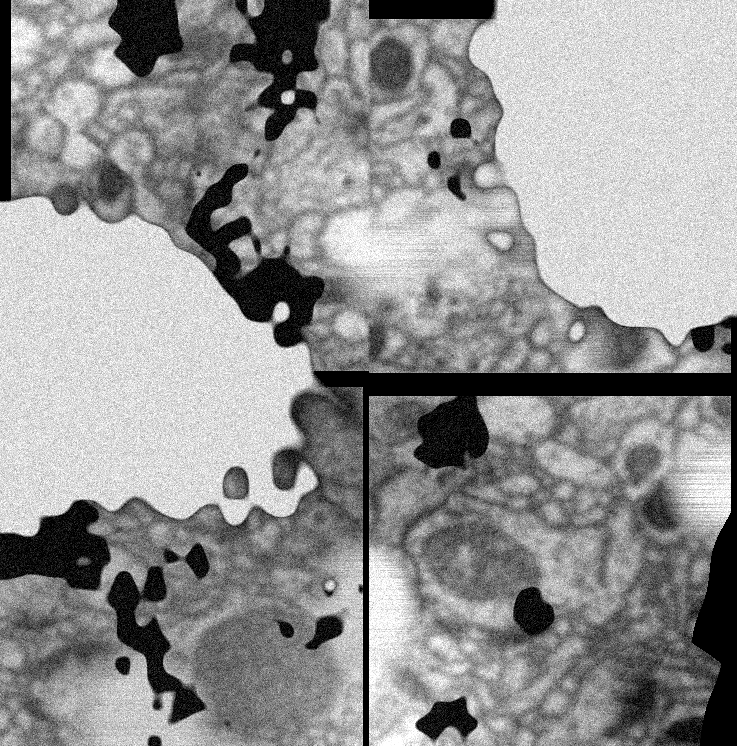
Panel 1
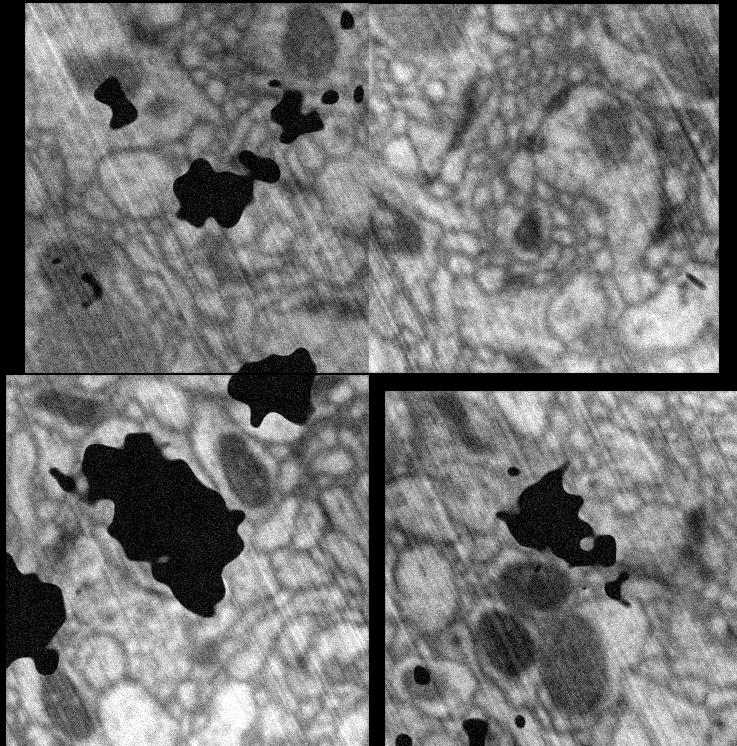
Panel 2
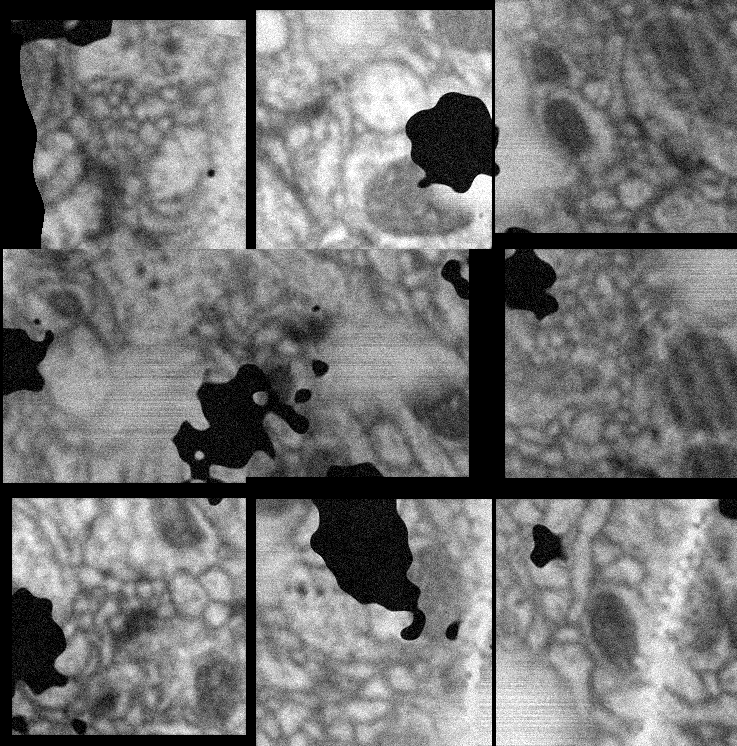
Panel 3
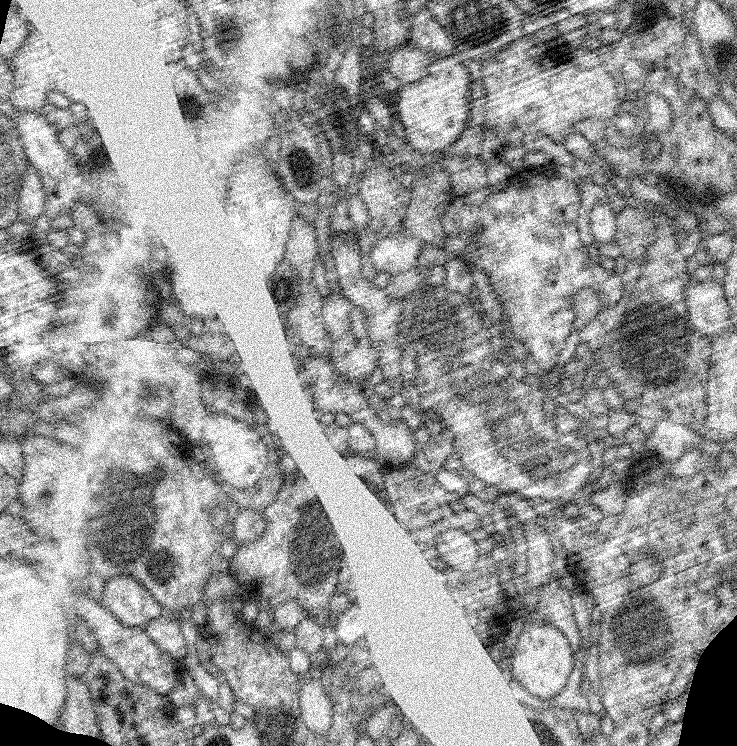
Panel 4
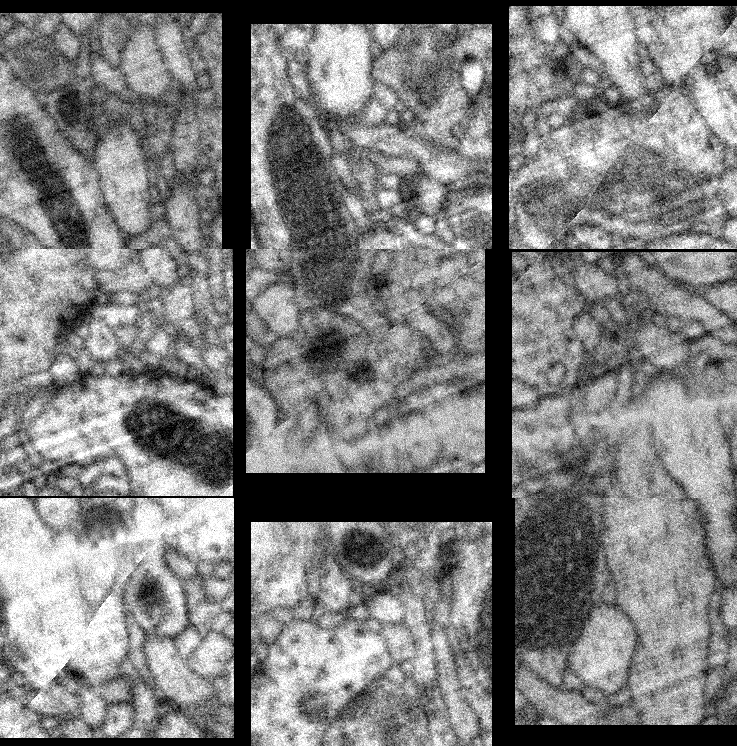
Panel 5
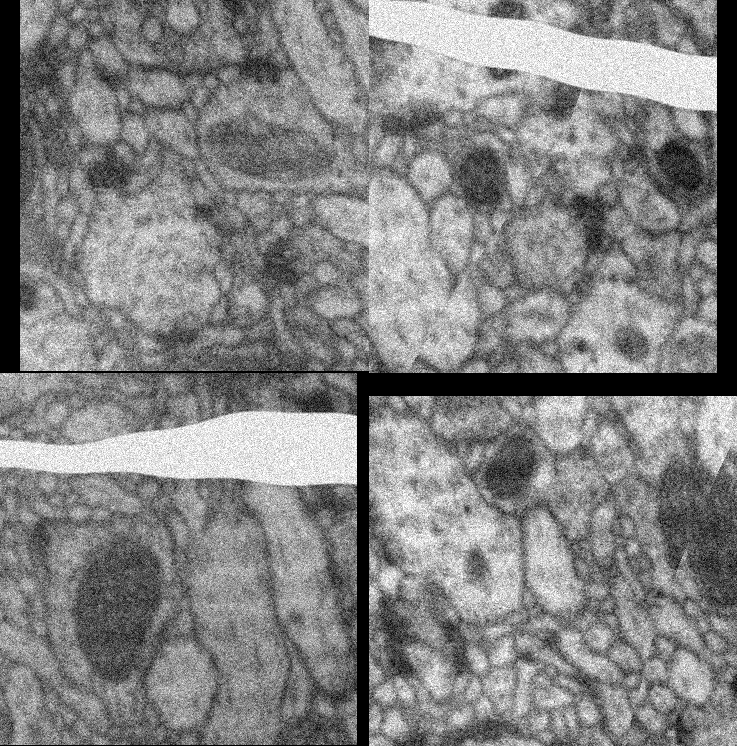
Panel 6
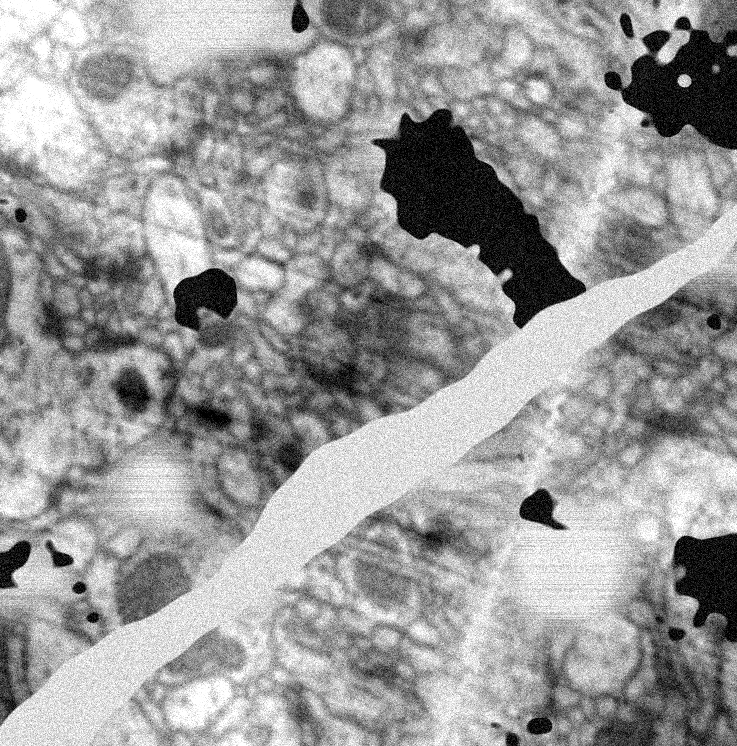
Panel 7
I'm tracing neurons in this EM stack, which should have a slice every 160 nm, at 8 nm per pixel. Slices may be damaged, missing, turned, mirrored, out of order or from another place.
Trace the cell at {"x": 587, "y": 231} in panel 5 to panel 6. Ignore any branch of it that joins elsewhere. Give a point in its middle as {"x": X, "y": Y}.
{"x": 255, "y": 203}

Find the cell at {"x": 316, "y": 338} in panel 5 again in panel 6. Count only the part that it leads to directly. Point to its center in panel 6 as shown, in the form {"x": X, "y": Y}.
{"x": 26, "y": 357}

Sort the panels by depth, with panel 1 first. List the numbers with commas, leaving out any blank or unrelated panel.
1, 2, 3, 4, 7, 6, 5

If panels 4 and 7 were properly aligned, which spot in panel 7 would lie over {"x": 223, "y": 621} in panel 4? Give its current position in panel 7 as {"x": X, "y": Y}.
{"x": 319, "y": 666}

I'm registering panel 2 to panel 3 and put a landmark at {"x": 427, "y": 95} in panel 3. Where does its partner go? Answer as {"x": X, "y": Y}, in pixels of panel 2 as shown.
{"x": 104, "y": 175}

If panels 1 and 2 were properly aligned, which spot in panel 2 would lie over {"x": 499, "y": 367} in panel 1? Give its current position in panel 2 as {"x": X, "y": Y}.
{"x": 451, "y": 525}

